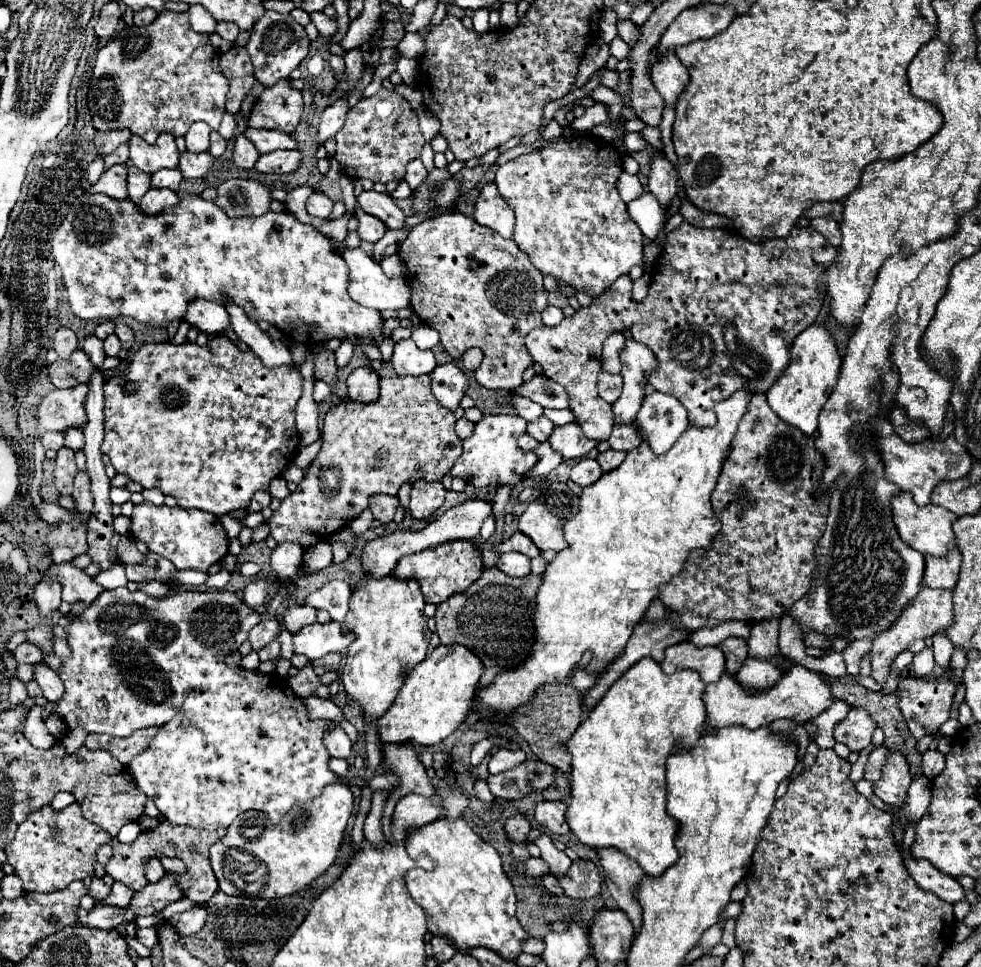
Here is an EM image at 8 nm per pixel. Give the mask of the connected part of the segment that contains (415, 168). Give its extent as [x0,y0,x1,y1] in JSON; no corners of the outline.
[405,160,427,190]

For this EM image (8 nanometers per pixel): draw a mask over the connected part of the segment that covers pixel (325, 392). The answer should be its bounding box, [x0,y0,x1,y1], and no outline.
[313,380,333,402]

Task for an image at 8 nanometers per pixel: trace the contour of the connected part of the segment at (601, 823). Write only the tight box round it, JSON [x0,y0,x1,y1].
[565,658,706,876]

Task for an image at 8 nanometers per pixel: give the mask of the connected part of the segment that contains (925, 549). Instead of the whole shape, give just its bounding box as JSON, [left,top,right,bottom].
[891,492,957,556]

